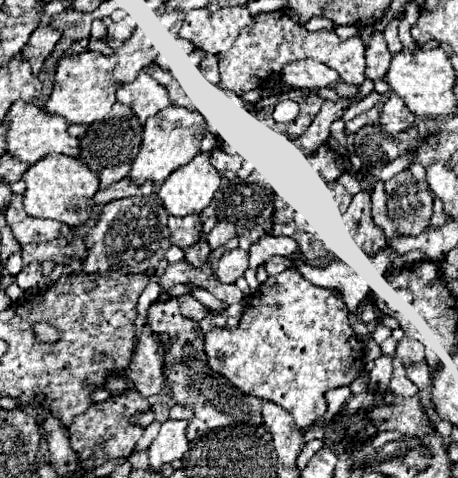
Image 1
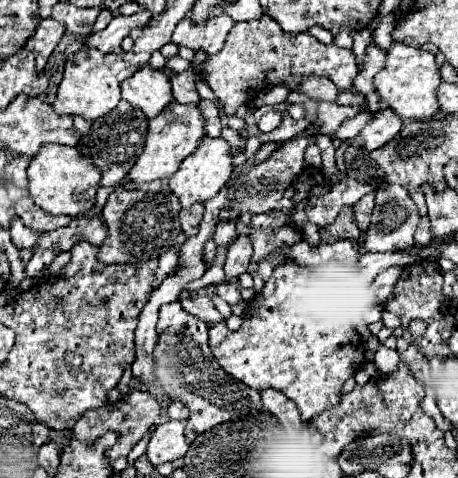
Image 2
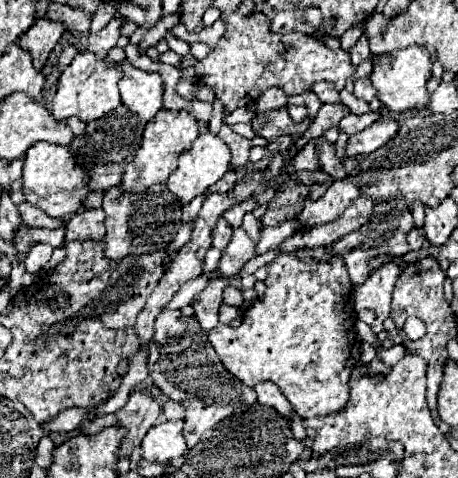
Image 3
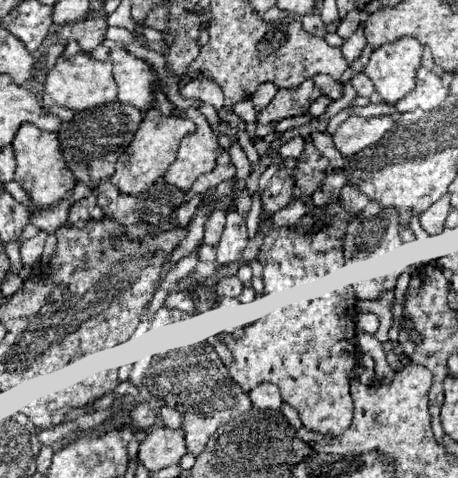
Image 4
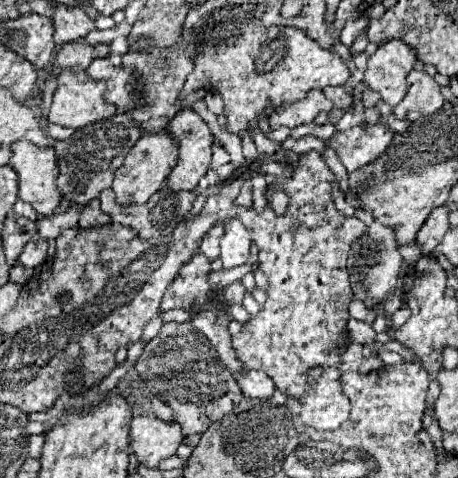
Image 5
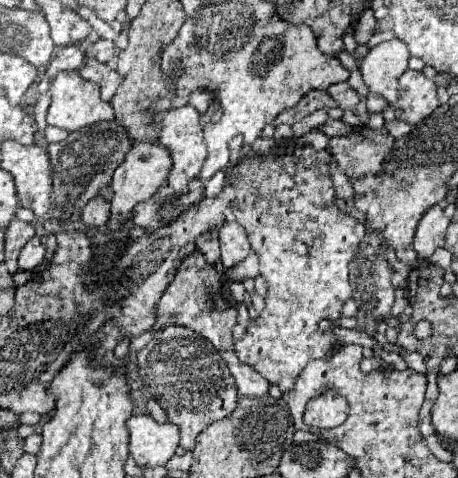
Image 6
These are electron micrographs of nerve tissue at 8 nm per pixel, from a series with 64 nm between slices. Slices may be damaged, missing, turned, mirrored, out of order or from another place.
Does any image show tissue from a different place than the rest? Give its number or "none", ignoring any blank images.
none

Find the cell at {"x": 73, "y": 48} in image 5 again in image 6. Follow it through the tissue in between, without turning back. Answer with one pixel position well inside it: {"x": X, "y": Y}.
{"x": 69, "y": 58}

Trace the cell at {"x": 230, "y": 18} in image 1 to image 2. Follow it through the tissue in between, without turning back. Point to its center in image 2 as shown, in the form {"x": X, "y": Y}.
{"x": 211, "y": 37}

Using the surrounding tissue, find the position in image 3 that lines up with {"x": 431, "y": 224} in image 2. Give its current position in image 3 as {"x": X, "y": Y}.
{"x": 431, "y": 224}

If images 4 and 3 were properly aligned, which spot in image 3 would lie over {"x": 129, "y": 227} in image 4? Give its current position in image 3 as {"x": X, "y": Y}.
{"x": 132, "y": 235}

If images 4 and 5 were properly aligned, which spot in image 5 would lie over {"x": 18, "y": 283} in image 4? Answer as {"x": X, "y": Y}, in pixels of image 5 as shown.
{"x": 20, "y": 287}

